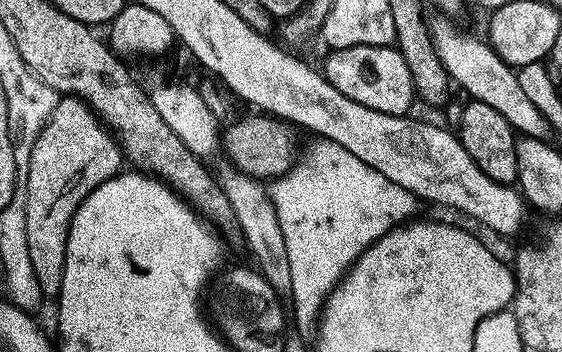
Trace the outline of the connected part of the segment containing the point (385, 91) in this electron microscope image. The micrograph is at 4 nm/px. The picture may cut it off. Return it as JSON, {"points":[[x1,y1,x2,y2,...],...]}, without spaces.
{"points":[[395,45,391,46,351,46,332,50,322,65,322,73,329,84,338,88,342,96,358,100,366,108,374,108,383,114,407,115,414,103,412,77,406,60]]}

